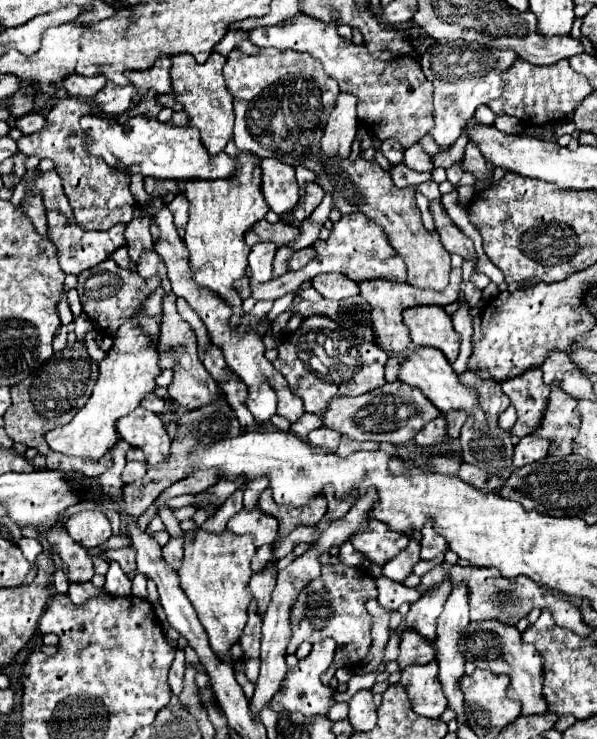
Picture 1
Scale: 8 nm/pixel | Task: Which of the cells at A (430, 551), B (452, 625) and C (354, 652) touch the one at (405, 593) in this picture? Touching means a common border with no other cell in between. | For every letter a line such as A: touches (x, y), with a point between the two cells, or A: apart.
A: apart
B: apart
C: touches (376, 588)

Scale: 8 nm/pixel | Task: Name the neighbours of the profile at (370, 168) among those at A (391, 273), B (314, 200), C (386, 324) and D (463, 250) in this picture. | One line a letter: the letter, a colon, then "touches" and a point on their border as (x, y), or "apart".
A: touches (386, 235)
B: touches (320, 186)
C: touches (430, 288)
D: touches (442, 242)

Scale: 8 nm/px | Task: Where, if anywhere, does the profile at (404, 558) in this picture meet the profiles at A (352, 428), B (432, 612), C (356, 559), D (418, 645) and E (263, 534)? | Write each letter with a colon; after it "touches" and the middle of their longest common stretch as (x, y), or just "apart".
A: apart
B: apart
C: apart
D: apart
E: apart

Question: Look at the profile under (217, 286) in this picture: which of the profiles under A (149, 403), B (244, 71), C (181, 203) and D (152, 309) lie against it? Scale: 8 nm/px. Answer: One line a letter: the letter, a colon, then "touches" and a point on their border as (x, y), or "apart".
A: apart
B: touches (248, 152)
C: touches (188, 208)
D: apart

